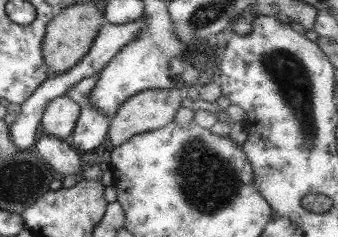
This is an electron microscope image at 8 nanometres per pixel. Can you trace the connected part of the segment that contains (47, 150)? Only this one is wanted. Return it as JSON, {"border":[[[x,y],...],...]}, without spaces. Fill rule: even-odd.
{"border":[[[43,132],[35,147],[41,153],[42,158],[51,165],[53,171],[59,173],[60,178],[76,175],[76,173],[83,177],[81,157],[84,157],[84,155],[76,151],[66,141]]]}

